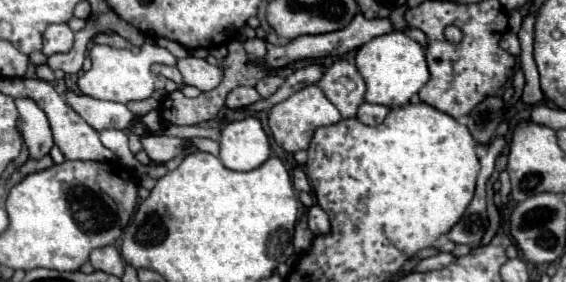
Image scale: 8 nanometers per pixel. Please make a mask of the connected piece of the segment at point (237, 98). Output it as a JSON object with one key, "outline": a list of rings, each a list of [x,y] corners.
{"outline":[[[238,86],[238,88],[234,88],[228,94],[226,106],[238,110],[238,108],[244,108],[248,104],[254,104],[256,100],[260,100],[260,94],[256,92],[256,88],[252,88],[252,86]]]}

